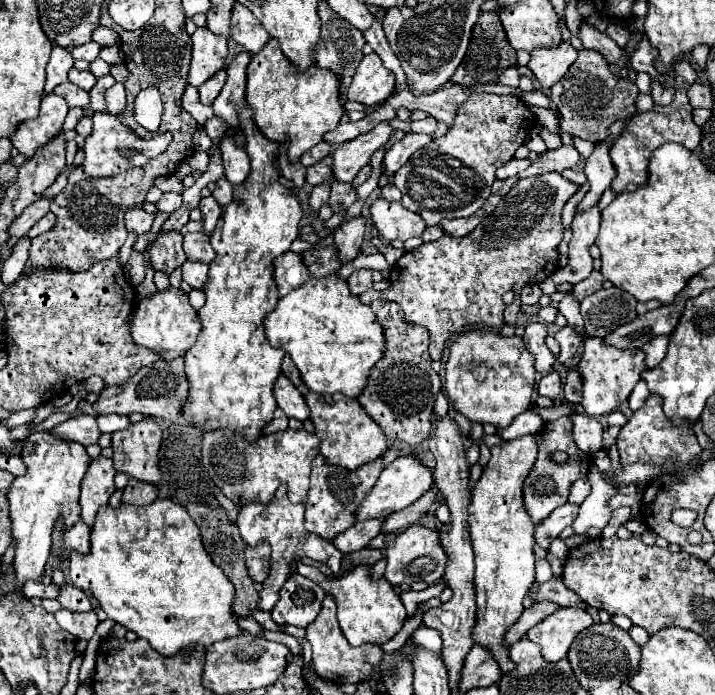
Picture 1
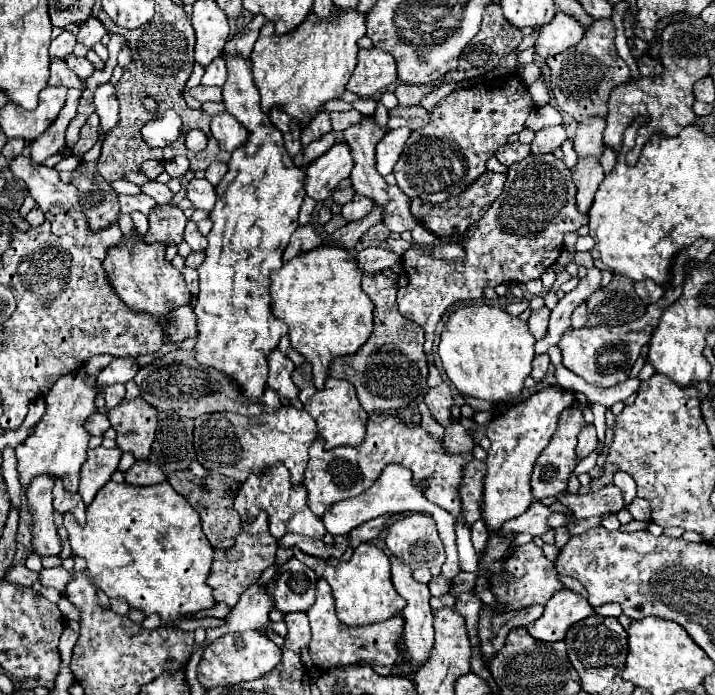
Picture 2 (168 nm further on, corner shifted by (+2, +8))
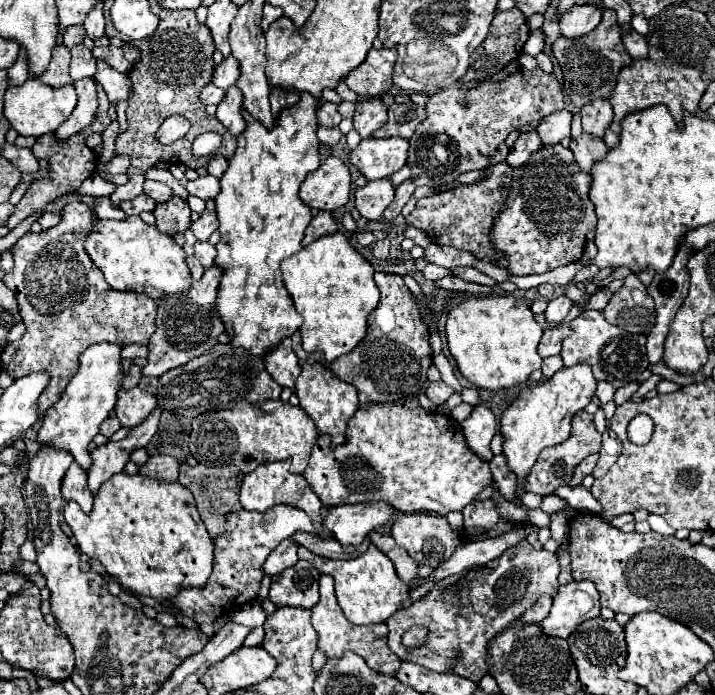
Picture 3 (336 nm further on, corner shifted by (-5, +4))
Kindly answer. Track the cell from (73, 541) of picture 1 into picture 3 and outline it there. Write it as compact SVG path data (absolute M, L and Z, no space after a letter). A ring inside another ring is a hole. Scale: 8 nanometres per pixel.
M72 462L62 478L62 496L66 500L76 500L80 508L88 514L92 510L92 492L86 480L88 480L88 472L80 468L76 462Z

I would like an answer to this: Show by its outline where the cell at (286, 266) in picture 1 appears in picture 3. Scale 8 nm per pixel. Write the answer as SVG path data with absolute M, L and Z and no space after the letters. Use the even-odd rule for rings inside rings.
M318 212L318 216L314 216L310 226L306 228L306 236L302 240L302 246L308 246L310 242L314 242L326 234L332 234L336 230L338 230L338 226L336 226L332 212Z

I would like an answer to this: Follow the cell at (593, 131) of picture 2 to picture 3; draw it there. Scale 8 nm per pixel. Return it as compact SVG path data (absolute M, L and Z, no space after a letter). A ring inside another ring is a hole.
M594 100L592 104L584 104L580 110L582 128L592 136L604 136L604 130L612 122L612 104L610 100Z

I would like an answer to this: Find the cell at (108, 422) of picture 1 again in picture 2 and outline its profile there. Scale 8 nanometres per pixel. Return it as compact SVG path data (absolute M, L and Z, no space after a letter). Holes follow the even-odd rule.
M111 384L105 388L105 408L107 412L117 408L123 402L125 396L125 384Z

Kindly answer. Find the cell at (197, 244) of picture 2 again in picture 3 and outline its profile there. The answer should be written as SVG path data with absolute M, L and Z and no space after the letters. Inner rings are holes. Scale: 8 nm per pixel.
M204 210L196 222L192 222L192 230L198 240L208 240L214 230L218 230L218 216L214 210Z

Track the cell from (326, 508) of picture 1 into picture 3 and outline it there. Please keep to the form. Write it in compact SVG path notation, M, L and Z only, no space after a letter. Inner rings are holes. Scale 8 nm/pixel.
M370 404L368 408L358 408L352 420L348 420L348 440L336 448L328 446L326 436L318 436L304 478L324 506L382 500L392 504L398 512L432 512L440 516L466 508L488 484L492 484L488 462L468 448L462 426L454 418L428 412L420 406L410 410L402 404Z

